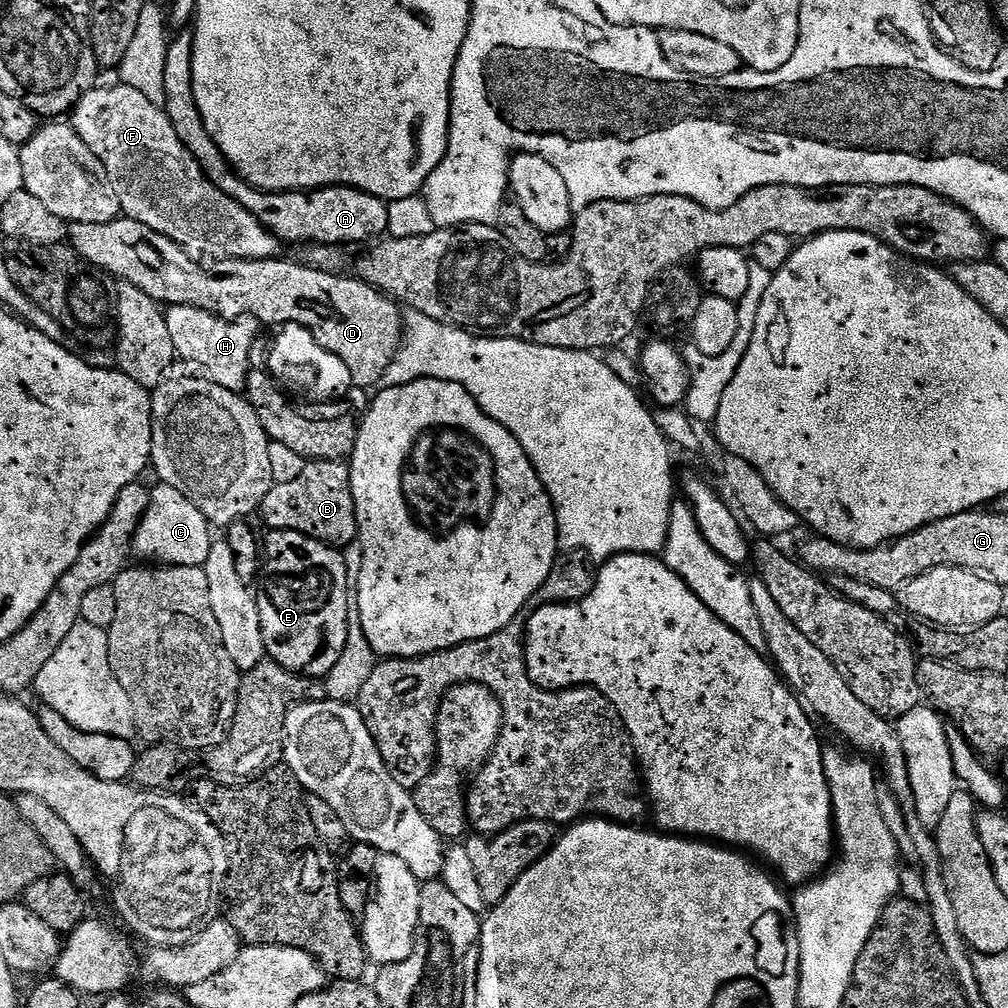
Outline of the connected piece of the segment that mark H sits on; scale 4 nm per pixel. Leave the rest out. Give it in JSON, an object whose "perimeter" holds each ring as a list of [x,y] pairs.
{"perimeter":[[[173,304],[166,312],[166,326],[170,326],[170,339],[174,341],[174,350],[181,361],[197,364],[203,375],[218,386],[226,386],[226,390],[243,393],[247,389],[248,374],[253,367],[252,347],[262,331],[258,318],[239,316],[236,320],[223,320],[194,306]]]}

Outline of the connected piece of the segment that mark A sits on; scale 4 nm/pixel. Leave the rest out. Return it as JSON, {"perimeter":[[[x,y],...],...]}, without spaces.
{"perimeter":[[[188,30],[179,31],[169,39],[166,50],[166,102],[163,110],[170,118],[170,126],[174,126],[182,146],[194,154],[206,178],[210,178],[210,182],[214,182],[222,194],[230,194],[230,198],[246,206],[246,210],[250,210],[250,214],[262,222],[265,230],[273,232],[285,245],[337,246],[364,244],[367,240],[379,241],[388,231],[390,214],[388,204],[374,194],[366,194],[341,184],[336,188],[310,188],[306,192],[267,192],[247,184],[237,174],[222,150],[218,150],[218,142],[210,138],[210,130],[206,130],[206,122],[202,122],[202,114],[194,98],[195,41],[195,35]]]}

